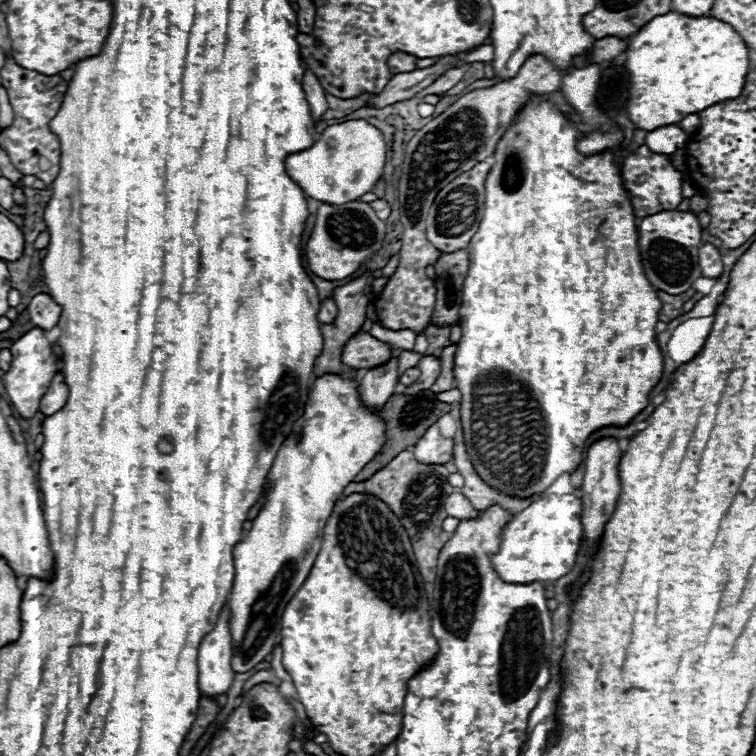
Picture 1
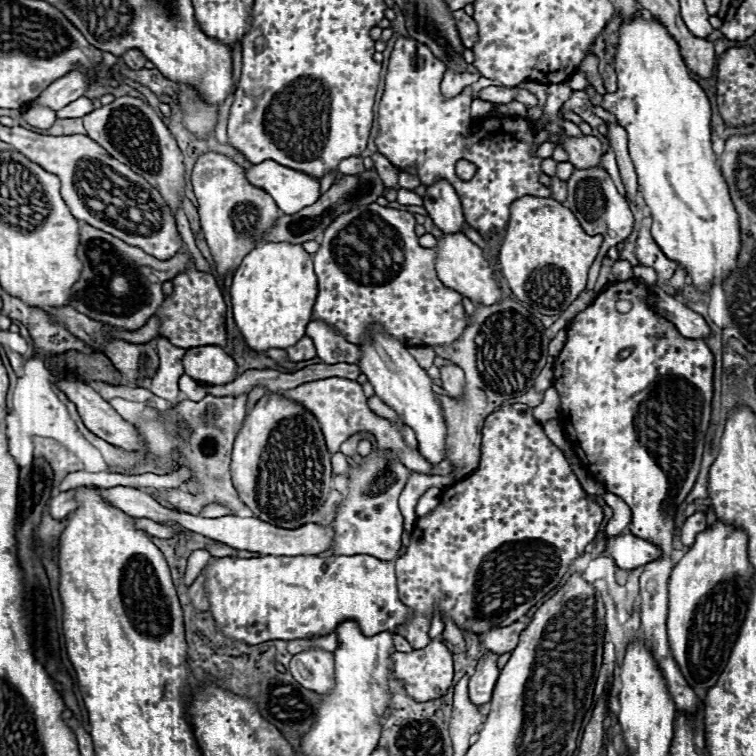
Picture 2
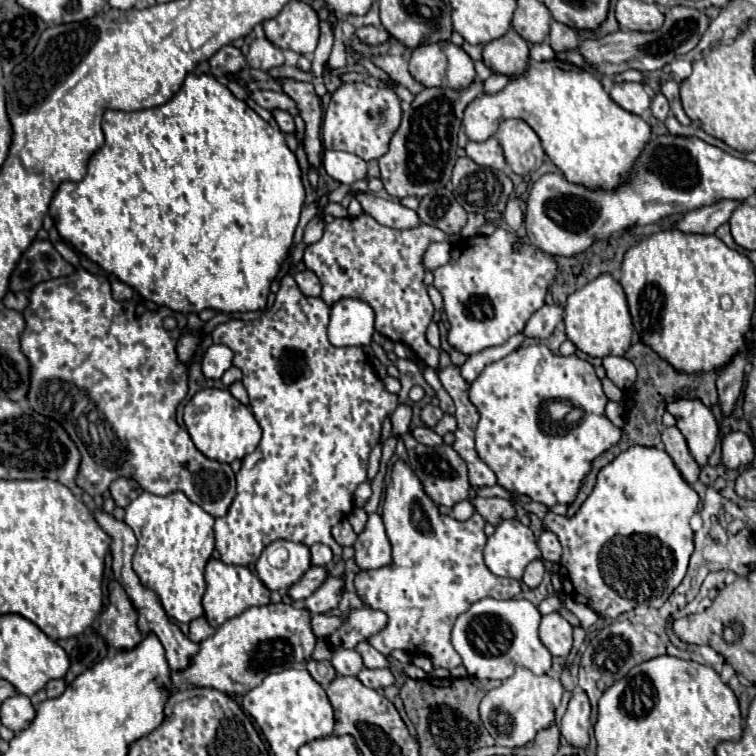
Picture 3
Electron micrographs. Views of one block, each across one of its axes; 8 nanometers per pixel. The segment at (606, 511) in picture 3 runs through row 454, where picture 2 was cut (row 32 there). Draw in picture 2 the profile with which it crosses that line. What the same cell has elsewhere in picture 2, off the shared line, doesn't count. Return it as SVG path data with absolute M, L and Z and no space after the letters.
M640 14L620 24L614 68L618 74L618 90L604 94L600 106L614 114L618 124L628 132L628 150L636 166L638 188L642 190L646 206L652 210L652 236L670 260L686 268L692 276L692 284L700 292L708 292L714 282L722 282L736 268L740 250L738 214L716 164L716 154L712 152L708 96L686 68L678 42L668 34L666 26L652 16L644 18Z

